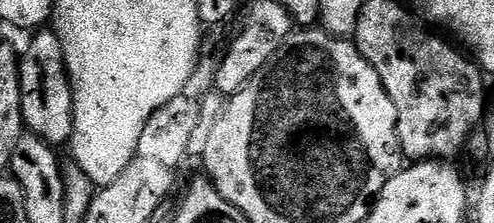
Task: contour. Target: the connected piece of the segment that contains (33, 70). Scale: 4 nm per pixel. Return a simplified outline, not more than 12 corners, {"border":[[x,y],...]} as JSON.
{"border":[[42,29],[20,55],[25,130],[58,149],[74,132],[62,43]]}

